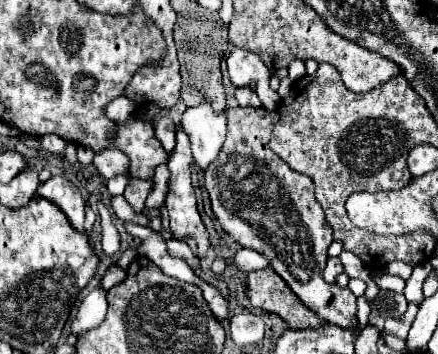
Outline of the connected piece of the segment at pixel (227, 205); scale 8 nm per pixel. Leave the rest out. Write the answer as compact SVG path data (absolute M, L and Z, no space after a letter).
M232 107L228 117L228 135L226 141L216 157L214 163L210 163L204 171L206 177L206 191L212 201L212 211L222 225L222 229L240 245L258 251L264 255L270 263L270 267L286 281L286 285L298 295L300 301L306 303L308 309L312 309L318 317L322 317L328 323L350 327L354 325L356 317L356 297L350 289L342 289L338 285L328 285L322 279L322 269L326 267L328 259L328 247L332 243L332 227L326 223L324 211L314 195L314 181L288 167L282 157L272 153L268 147L270 135L274 125L280 121L278 111L268 111L266 107Z

